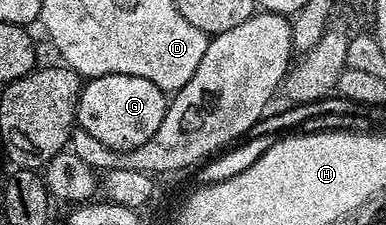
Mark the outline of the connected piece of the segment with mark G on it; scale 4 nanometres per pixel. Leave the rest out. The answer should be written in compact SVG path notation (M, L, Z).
M105 74L89 79L78 98L77 125L100 143L116 150L134 150L148 141L164 118L167 95L144 76Z

